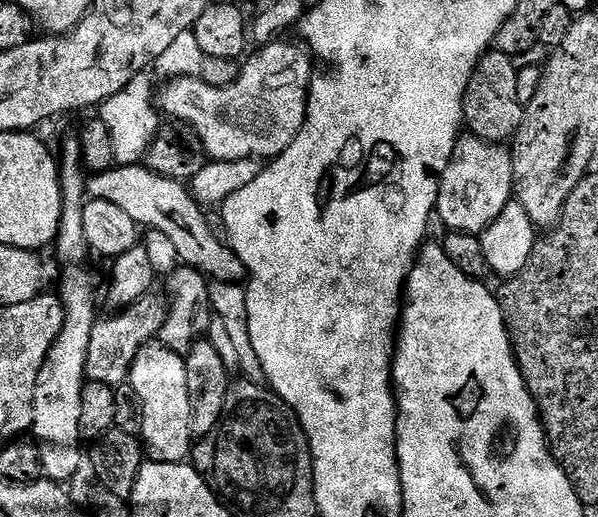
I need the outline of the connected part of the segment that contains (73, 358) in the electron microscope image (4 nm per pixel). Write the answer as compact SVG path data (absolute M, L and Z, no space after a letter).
M71 267L63 275L63 280L59 283L57 288L59 300L63 302L63 328L57 337L57 341L53 341L53 345L49 349L49 353L45 357L45 365L41 365L41 373L37 377L37 385L35 386L35 396L33 397L33 439L39 448L39 456L41 457L41 465L43 466L43 473L46 478L60 484L66 484L66 479L71 479L79 471L79 466L84 466L85 455L79 452L79 443L81 444L81 436L79 434L79 422L81 421L81 401L83 400L83 385L88 382L87 378L87 357L89 353L89 337L93 333L97 322L97 314L95 315L95 279L83 267Z

